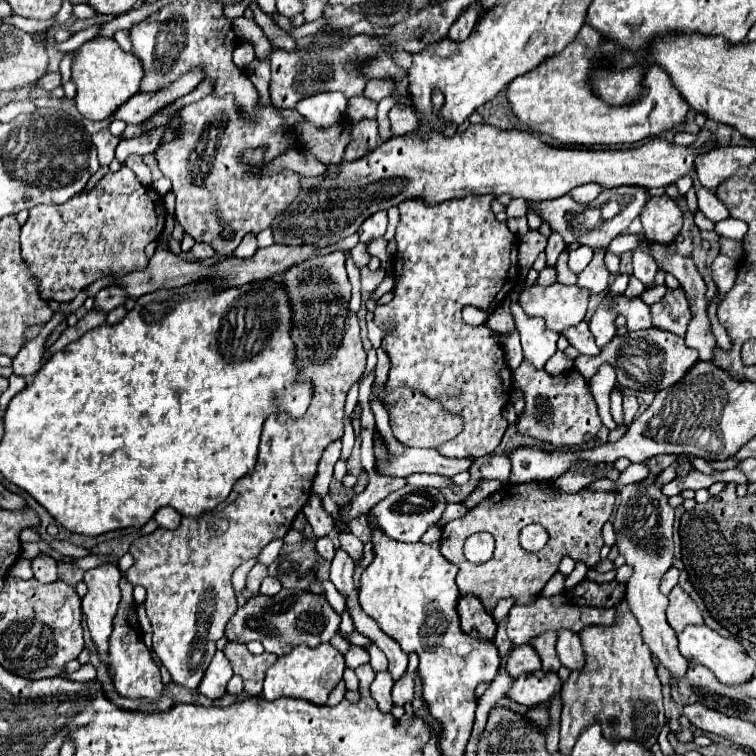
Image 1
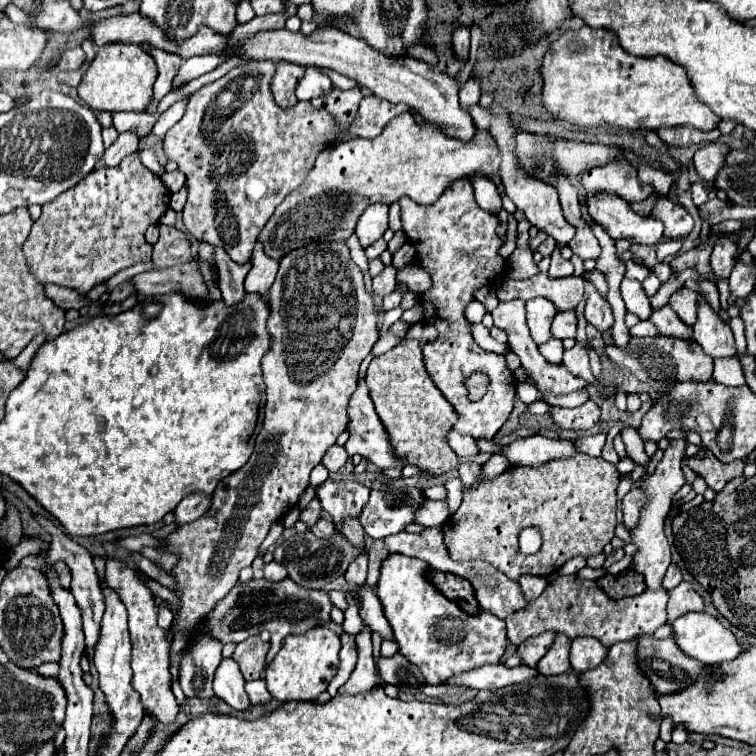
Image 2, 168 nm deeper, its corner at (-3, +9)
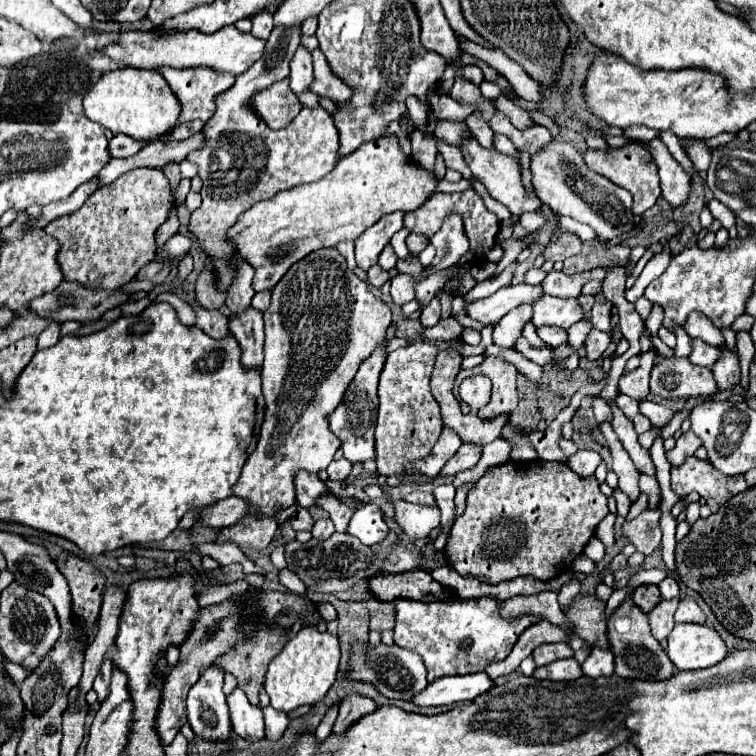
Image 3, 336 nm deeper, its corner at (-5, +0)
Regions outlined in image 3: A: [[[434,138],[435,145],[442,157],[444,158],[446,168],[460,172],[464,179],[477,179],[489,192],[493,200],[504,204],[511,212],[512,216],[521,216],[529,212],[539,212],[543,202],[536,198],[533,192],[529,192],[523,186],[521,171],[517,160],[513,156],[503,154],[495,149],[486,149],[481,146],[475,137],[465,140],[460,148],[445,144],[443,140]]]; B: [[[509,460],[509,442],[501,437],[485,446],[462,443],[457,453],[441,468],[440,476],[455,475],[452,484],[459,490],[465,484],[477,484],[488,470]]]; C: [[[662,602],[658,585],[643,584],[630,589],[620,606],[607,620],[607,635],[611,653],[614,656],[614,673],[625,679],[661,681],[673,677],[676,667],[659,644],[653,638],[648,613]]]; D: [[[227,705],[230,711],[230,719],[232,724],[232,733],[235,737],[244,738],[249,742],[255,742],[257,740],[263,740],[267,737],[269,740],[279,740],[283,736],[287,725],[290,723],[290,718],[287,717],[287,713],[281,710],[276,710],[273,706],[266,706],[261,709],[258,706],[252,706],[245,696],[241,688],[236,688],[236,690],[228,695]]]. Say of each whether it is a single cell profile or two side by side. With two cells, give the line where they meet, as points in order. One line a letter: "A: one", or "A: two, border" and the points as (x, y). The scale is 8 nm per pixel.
A: two, border (460, 148), (459, 150), (464, 161), (474, 178)
B: two, border (482, 446), (480, 456), (476, 462), (471, 467), (459, 471), (456, 475)
C: two, border (634, 589), (632, 600), (647, 614)
D: two, border (262, 709), (264, 733), (266, 736)

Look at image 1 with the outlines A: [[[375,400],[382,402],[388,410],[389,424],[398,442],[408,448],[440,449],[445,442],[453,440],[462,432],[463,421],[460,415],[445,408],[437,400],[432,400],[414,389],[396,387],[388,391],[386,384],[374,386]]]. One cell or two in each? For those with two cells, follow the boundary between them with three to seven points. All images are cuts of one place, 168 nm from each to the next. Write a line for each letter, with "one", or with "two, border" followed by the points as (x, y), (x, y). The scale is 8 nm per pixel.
A: one

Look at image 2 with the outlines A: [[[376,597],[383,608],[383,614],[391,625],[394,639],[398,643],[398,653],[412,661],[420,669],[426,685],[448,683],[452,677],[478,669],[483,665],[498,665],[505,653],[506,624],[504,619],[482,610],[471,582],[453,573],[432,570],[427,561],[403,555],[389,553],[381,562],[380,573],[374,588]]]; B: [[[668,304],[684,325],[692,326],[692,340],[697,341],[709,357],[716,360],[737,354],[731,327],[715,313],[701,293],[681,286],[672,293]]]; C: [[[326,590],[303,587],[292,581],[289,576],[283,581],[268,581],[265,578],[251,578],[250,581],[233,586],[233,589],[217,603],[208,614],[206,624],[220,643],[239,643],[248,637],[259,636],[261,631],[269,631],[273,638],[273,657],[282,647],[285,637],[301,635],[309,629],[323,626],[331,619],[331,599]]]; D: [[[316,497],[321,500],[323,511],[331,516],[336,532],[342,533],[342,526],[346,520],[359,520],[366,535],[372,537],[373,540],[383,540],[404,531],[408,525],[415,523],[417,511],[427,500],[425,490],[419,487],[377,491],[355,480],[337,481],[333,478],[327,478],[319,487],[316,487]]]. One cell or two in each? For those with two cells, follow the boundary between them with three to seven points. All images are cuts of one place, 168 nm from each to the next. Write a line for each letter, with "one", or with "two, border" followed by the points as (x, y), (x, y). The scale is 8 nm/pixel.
A: two, border (431, 570), (426, 575), (427, 579), (445, 596), (471, 614), (482, 610)
B: two, border (696, 293), (697, 311), (692, 326)
C: one
D: two, border (371, 489), (366, 502), (360, 510), (359, 519)

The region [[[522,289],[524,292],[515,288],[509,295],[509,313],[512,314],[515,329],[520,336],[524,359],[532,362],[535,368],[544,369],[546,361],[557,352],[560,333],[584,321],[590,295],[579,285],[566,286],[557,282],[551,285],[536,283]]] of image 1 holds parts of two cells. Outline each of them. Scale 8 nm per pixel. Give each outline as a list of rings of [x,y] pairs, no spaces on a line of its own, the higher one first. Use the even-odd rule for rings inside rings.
[[[536,283],[522,289],[524,292],[518,292],[518,304],[528,316],[544,318],[549,330],[560,334],[585,319],[590,295],[579,285]]]
[[[518,288],[509,295],[509,313],[520,336],[524,359],[538,369],[544,369],[546,361],[557,352],[559,333],[549,330],[541,317],[528,316],[518,304]]]

